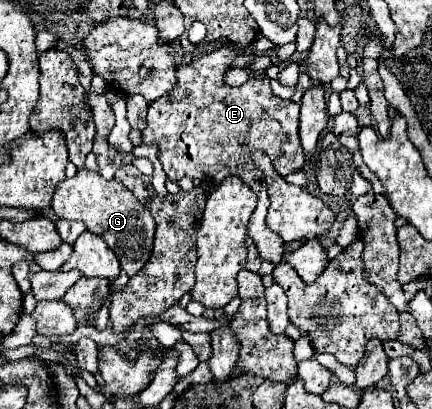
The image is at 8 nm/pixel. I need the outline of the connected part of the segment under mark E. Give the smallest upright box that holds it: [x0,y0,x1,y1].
[142,47,306,263]

